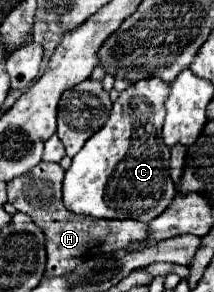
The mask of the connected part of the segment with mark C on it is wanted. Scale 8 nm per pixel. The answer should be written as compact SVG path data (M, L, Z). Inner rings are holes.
M155 77L141 79L119 93L107 123L101 127L101 131L89 137L81 153L73 157L73 165L65 171L63 203L67 205L67 209L97 217L97 219L99 217L137 219L137 221L149 223L169 207L169 203L177 195L177 189L169 177L169 147L161 139L161 127L165 119L163 101L167 95L169 95L169 85L165 85L163 81L157 81Z

